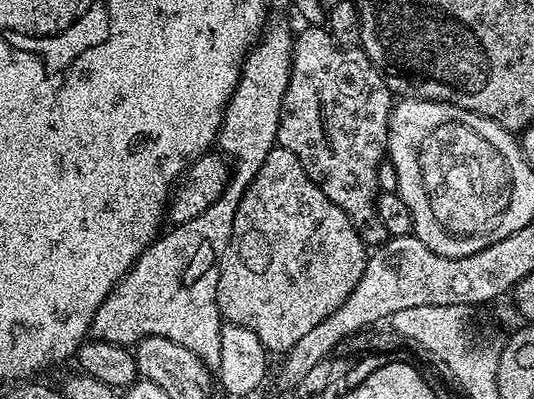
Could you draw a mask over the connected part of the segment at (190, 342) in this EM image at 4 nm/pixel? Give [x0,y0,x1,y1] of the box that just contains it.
[90,22,294,371]

